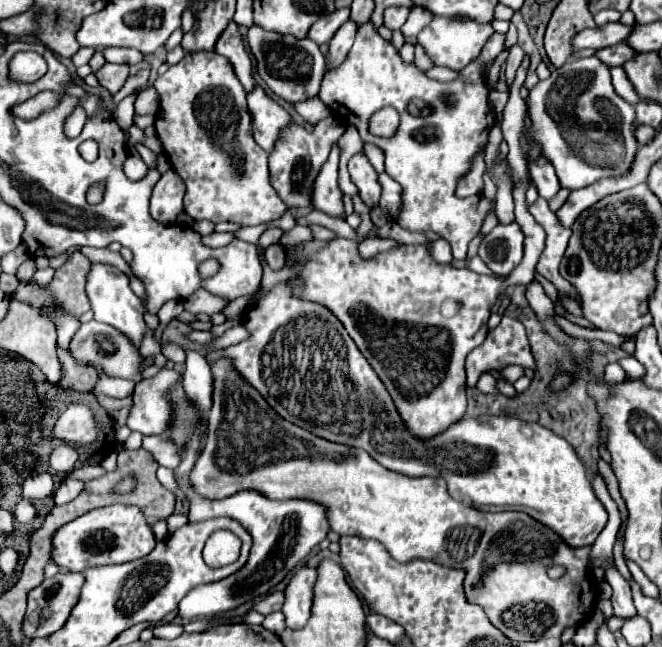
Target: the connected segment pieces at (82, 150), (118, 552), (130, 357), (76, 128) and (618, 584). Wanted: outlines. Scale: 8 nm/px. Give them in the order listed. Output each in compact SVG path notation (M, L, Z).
M86 140L79 146L79 153L87 162L93 162L98 157L98 145L93 140Z
M112 504L82 514L80 518L62 526L54 534L52 546L52 562L56 562L62 570L66 568L68 572L84 572L90 566L124 564L136 558L144 558L154 550L156 536L136 506Z
M92 320L88 324L82 324L80 330L76 332L76 336L72 338L70 350L72 350L72 356L78 362L100 364L108 376L126 378L126 380L132 380L136 384L142 382L142 372L144 372L142 364L144 364L144 358L138 352L138 348L130 342L130 338L124 338L124 334L120 330L116 330L114 326L98 324L96 320Z
M76 106L76 108L72 110L72 114L70 114L70 118L66 118L66 122L64 122L64 132L66 132L66 136L76 138L76 136L82 132L84 122L86 122L86 112L84 112L80 106Z
M606 570L606 580L614 590L614 594L612 594L614 616L624 618L624 620L634 618L638 612L634 610L634 602L630 598L630 584L620 576L618 570Z

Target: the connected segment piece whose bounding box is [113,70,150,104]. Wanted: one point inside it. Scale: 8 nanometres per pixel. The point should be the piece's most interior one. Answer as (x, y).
(140, 78)

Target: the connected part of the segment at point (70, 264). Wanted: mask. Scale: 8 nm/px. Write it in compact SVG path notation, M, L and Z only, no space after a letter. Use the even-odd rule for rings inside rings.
M74 250L72 256L56 270L52 282L46 286L58 308L72 316L82 316L90 310L90 302L84 292L84 276L90 270L90 260Z

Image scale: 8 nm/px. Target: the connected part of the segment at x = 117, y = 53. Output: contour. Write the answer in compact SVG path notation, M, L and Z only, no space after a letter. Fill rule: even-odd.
M106 48L104 50L104 58L108 62L134 66L134 64L140 64L144 60L144 54L138 52L138 50L134 50L134 48Z

